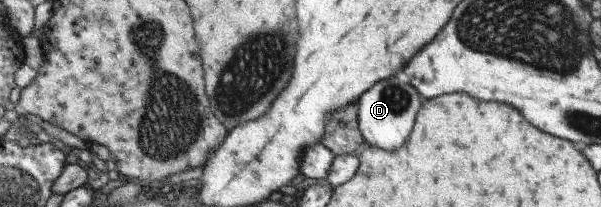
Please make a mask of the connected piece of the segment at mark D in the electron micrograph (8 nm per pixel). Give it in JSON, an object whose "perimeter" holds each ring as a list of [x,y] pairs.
{"perimeter":[[[388,78],[382,82],[376,82],[368,92],[358,98],[357,127],[366,144],[390,151],[402,146],[402,138],[408,136],[414,112],[422,104],[419,92],[408,82],[400,82],[398,78]]]}

